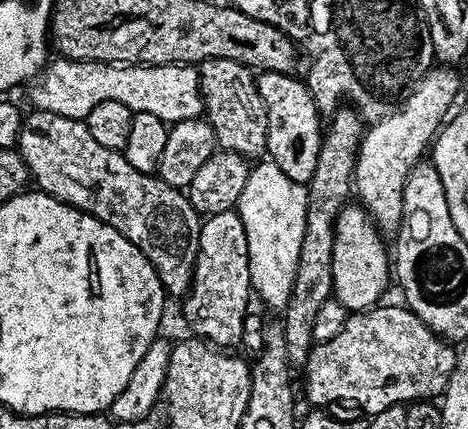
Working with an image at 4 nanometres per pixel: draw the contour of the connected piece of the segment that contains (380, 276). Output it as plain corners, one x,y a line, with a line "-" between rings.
347,204
338,214
338,225
334,227
334,255
332,256
333,297
348,312
369,310
392,282
392,262
388,257
388,246
382,243
383,235
373,218
358,204

